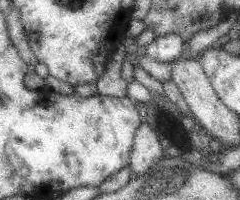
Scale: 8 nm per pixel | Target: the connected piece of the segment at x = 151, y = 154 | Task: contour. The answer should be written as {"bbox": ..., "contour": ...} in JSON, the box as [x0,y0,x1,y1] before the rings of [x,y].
{"bbox":[128,121,164,178],"contour":[[[143,121],[134,135],[128,164],[129,170],[131,170],[130,178],[137,178],[137,176],[145,174],[149,168],[158,163],[159,159],[164,157],[163,153],[157,135]]]}

